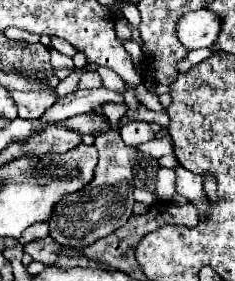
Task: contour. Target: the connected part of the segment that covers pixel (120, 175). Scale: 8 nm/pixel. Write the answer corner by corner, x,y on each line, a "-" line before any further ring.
119,124
115,131
107,131
95,137
95,147
99,151
99,163
95,167
95,179
83,187
83,191
77,191
75,195
69,195
55,207
55,215
49,219
51,237
63,245
63,247
75,247
83,249
97,239
103,239
125,225
125,221
133,215
133,169
139,165
135,157
135,147
129,147
123,143
119,133

